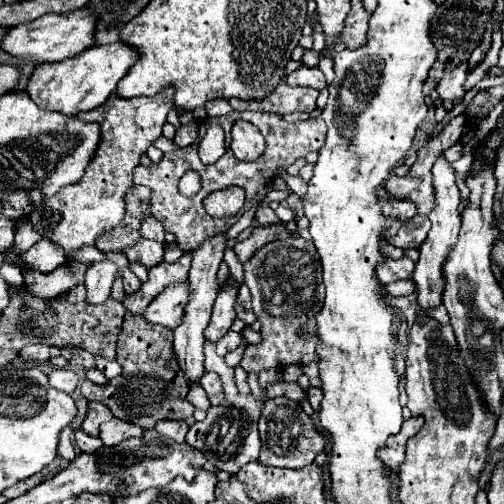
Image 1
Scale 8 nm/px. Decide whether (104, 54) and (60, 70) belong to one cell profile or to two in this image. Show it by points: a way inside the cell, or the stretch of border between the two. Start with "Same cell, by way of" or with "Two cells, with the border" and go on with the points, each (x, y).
Same cell, by way of (80, 62), (70, 75)

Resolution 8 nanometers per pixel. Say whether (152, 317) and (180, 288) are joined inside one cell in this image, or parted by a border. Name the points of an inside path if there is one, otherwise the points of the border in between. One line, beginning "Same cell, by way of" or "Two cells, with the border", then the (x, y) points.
Same cell, by way of (157, 317)

